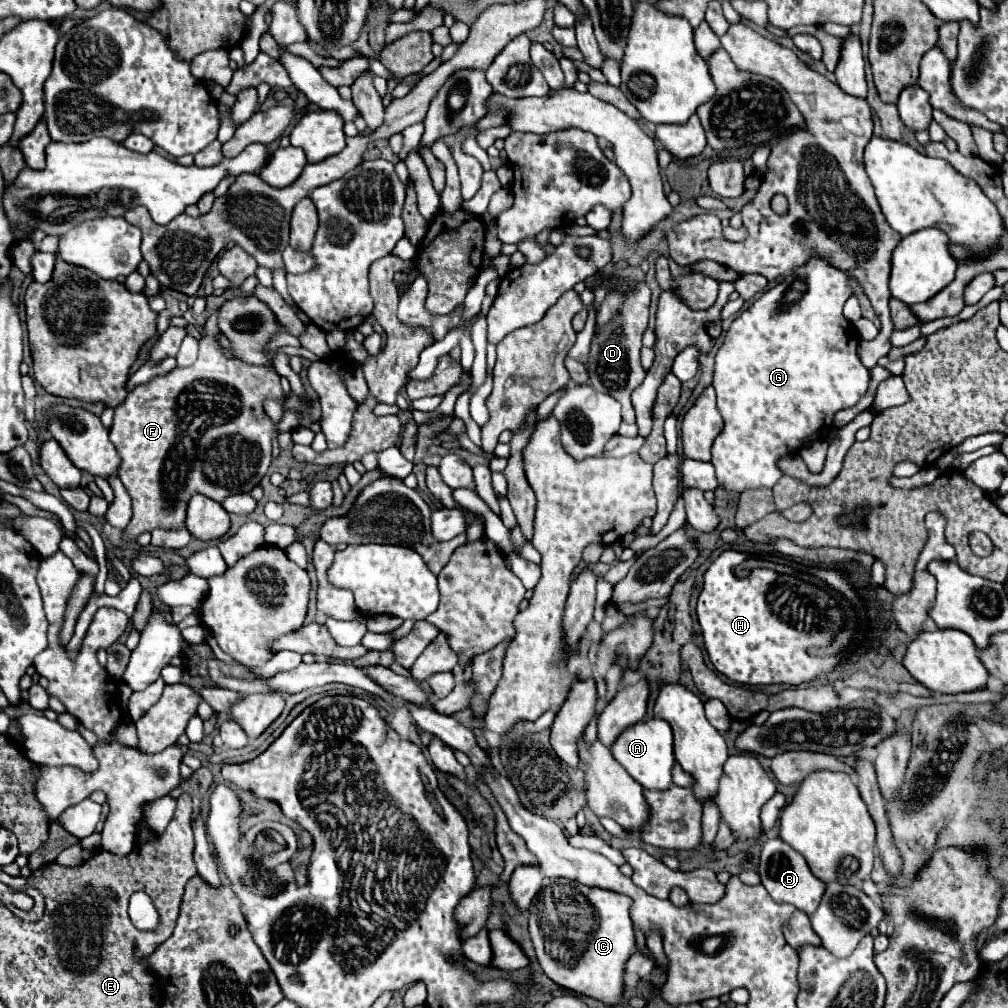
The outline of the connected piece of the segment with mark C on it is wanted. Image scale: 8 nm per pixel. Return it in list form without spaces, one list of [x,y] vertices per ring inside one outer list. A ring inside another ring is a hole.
[[[548,880],[530,904],[530,936],[546,976],[558,986],[614,1006],[622,998],[622,976],[636,938],[630,920],[630,898],[612,890]]]

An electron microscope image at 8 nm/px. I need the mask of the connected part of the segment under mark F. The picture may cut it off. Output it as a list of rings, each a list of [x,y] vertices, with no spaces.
[[[210,316],[204,324],[204,338],[200,340],[200,354],[192,366],[178,366],[166,376],[154,376],[146,384],[138,384],[124,404],[114,410],[114,424],[110,430],[110,442],[122,458],[120,480],[132,496],[134,516],[124,530],[126,538],[134,540],[142,532],[156,528],[180,528],[186,518],[186,504],[194,494],[204,494],[216,502],[240,492],[250,492],[266,476],[272,464],[272,422],[262,408],[264,398],[272,398],[282,404],[280,376],[274,368],[262,368],[246,364],[238,358],[228,360],[218,348],[218,316]]]

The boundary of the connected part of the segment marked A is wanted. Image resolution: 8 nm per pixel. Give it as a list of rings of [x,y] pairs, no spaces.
[[[650,718],[644,722],[632,724],[614,740],[610,750],[612,750],[612,756],[626,768],[626,772],[644,788],[650,788],[650,790],[670,788],[674,752],[672,752],[672,730],[666,720]]]

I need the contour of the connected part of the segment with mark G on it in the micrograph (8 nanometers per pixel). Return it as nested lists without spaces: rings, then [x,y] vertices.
[[[812,254],[804,266],[742,310],[728,328],[724,344],[716,352],[712,382],[718,394],[718,410],[724,418],[724,430],[712,446],[712,464],[720,486],[728,492],[742,494],[750,488],[772,488],[782,478],[776,462],[790,454],[788,444],[804,446],[814,440],[826,440],[834,414],[854,406],[864,396],[870,374],[856,352],[860,336],[842,316],[842,306],[852,294],[848,272],[834,268],[820,254]]]

